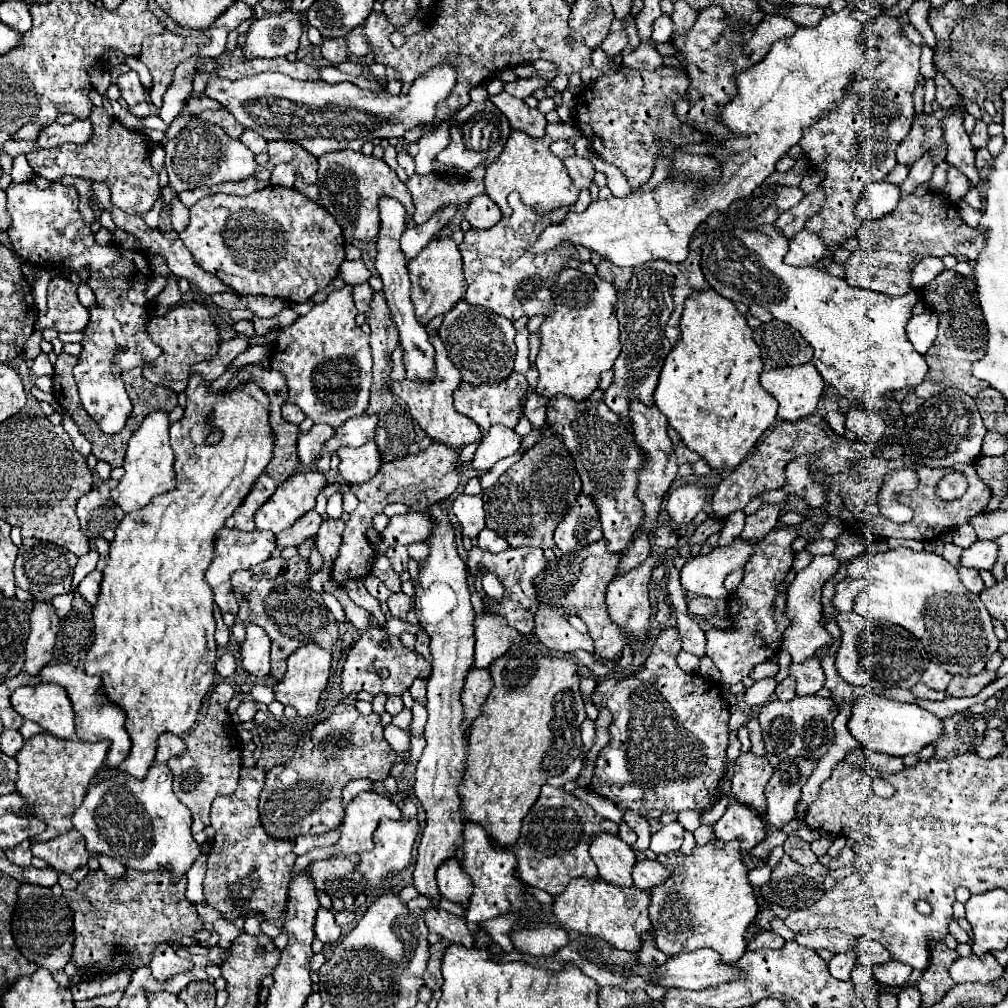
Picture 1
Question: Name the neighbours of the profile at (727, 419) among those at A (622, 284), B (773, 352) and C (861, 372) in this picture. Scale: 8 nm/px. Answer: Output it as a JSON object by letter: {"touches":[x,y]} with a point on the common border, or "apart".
{"A":{"touches":[676,341]},"B":{"touches":[759,349]},"C":{"touches":[721,294]}}

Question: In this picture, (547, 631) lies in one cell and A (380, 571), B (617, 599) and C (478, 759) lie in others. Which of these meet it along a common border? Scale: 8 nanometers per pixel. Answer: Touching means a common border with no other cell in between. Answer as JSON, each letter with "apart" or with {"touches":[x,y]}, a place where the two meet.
{"A":"apart","B":"apart","C":{"touches":[552,651]}}

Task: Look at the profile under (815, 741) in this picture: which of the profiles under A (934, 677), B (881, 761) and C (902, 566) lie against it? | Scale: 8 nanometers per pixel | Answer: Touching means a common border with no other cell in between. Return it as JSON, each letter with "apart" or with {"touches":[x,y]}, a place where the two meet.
{"A":"apart","B":"apart","C":"apart"}

